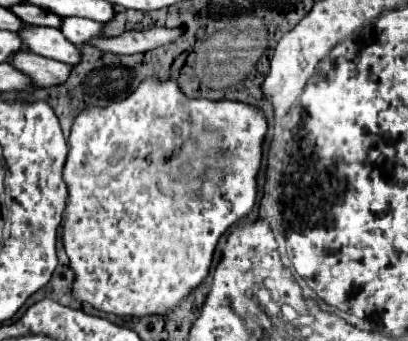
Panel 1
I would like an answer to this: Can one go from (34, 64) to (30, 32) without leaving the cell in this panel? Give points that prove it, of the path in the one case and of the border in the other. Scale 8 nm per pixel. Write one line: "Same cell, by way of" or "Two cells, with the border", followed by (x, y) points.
Two cells, with the border (28, 50), (37, 53), (37, 55), (55, 59), (55, 61), (62, 61), (67, 63), (67, 65), (73, 66)

